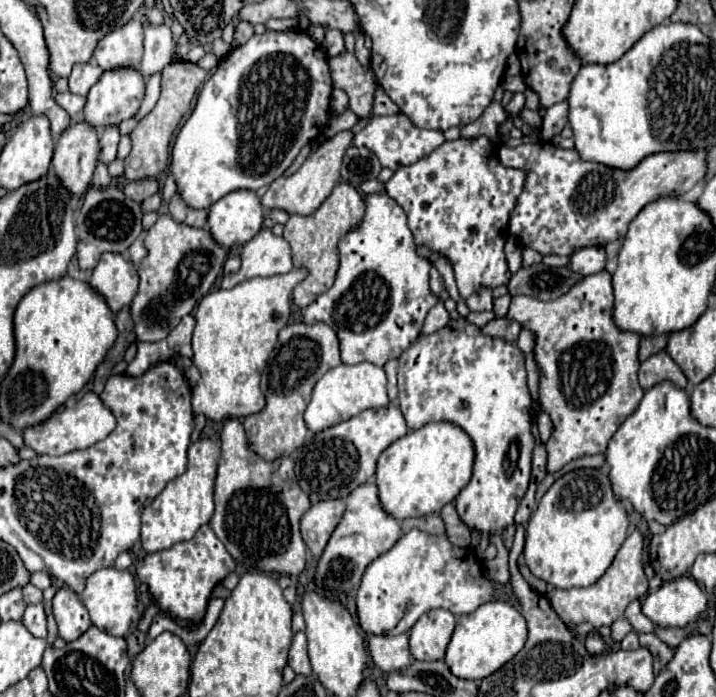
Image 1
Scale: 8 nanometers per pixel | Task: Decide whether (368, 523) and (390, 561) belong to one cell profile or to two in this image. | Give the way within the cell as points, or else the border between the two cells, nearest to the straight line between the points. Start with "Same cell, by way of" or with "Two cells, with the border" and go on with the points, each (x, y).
Two cells, with the border (354, 592), (361, 583), (366, 567), (374, 559), (378, 559), (380, 555), (394, 547), (400, 537)

